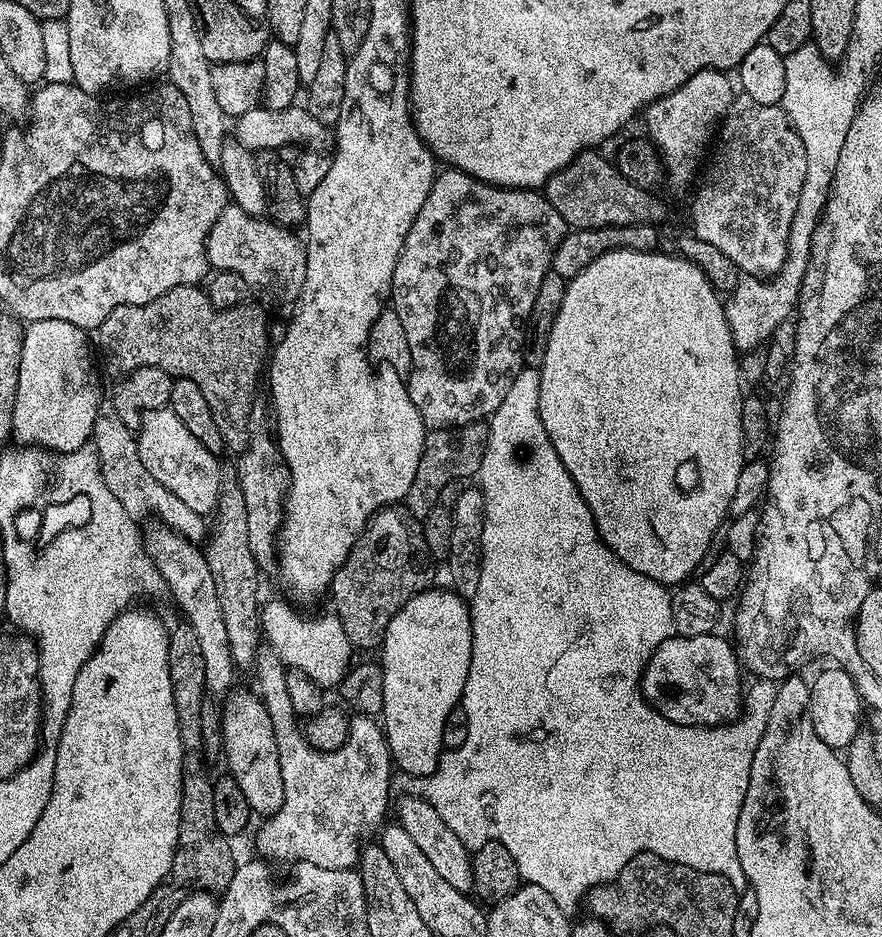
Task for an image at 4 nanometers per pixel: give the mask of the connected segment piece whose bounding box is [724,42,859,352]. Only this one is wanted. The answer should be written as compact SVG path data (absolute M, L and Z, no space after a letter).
M809 42L799 47L793 54L785 57L784 65L786 87L780 105L791 118L792 125L806 149L806 182L803 183L798 210L791 222L787 258L779 272L771 280L746 278L737 281L735 290L725 299L724 313L727 316L727 324L730 326L737 351L740 352L755 351L775 324L780 319L793 315L799 305L801 286L804 284L812 253L814 230L823 216L842 143L845 142L850 122L859 107L857 92L841 80L838 70L831 61L825 59L815 43Z

